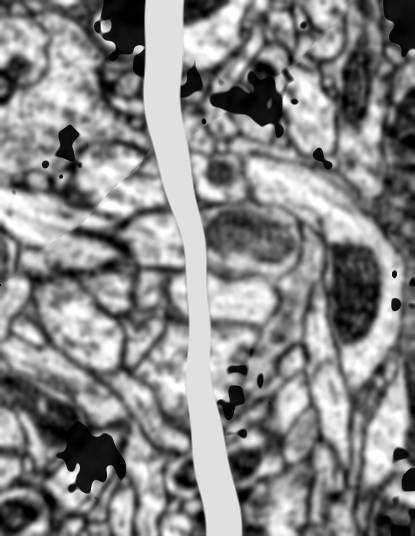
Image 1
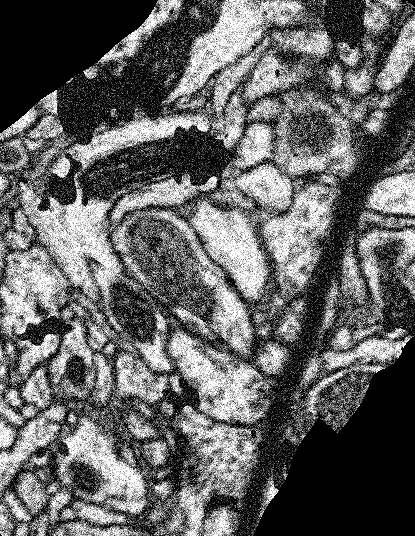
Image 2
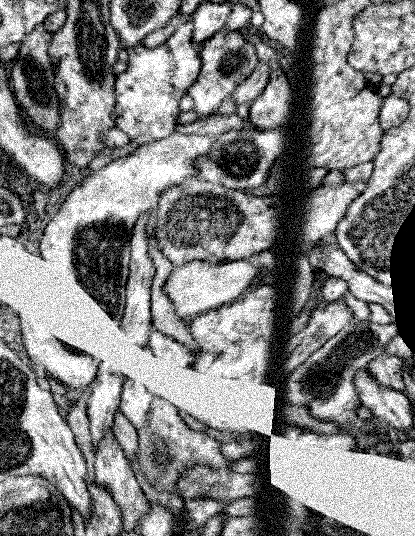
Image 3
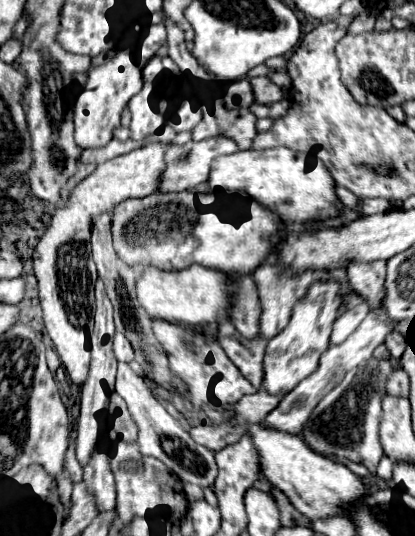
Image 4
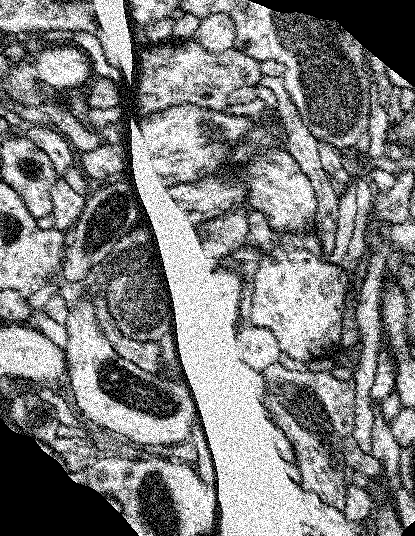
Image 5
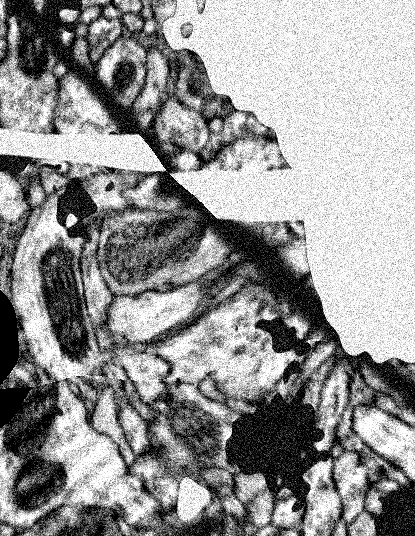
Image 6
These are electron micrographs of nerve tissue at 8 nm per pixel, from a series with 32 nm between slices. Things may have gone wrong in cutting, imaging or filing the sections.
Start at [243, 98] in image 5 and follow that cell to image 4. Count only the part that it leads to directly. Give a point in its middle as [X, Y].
[370, 206]

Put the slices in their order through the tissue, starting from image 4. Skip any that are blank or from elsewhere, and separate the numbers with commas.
4, 1, 3, 2, 6, 5

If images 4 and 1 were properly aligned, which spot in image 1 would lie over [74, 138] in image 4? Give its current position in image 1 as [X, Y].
[335, 141]

